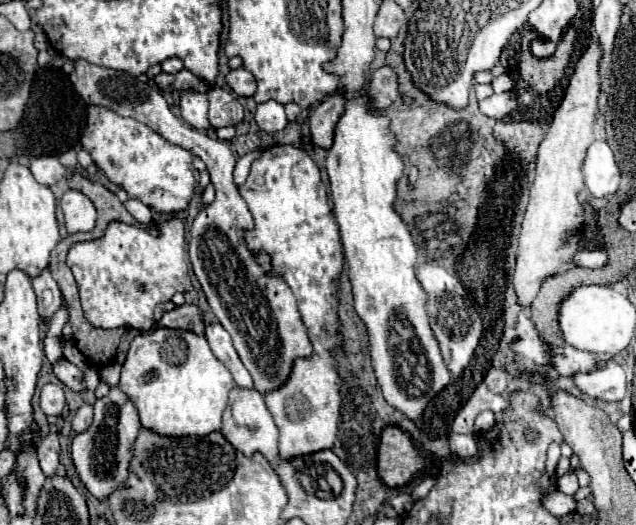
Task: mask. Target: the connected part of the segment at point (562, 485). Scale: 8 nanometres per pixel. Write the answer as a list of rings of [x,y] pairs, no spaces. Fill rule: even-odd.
[[[567,473],[557,479],[557,491],[565,493],[565,495],[573,495],[577,489],[579,489],[579,483],[577,483],[575,473]]]

